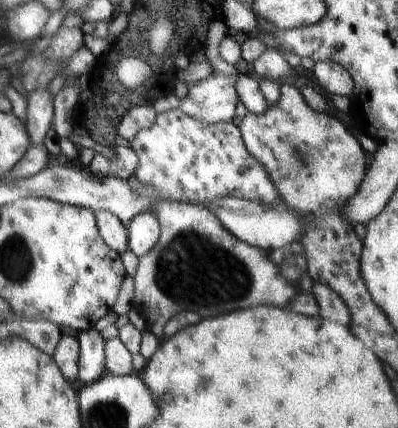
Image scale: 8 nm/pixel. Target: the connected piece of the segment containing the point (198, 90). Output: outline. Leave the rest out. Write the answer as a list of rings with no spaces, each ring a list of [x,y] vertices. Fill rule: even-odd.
[[[223,21],[210,22],[210,27],[207,34],[207,47],[204,48],[205,56],[207,60],[211,62],[213,66],[213,74],[207,78],[197,82],[191,88],[189,88],[185,98],[180,100],[178,107],[183,114],[187,114],[189,118],[193,120],[199,120],[201,124],[207,124],[207,126],[215,126],[215,124],[221,124],[221,122],[231,122],[235,118],[235,108],[237,108],[237,102],[240,100],[237,90],[235,90],[235,76],[239,76],[236,66],[226,63],[220,57],[219,45],[221,39],[227,36],[227,26],[223,24]]]

